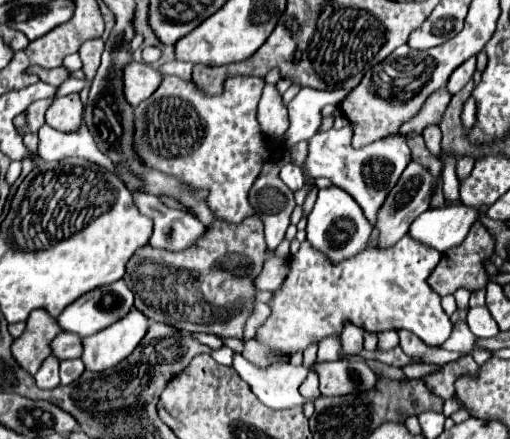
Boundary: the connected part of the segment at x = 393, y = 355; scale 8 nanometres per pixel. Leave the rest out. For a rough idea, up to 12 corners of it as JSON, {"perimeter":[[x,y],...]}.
{"perimeter":[[401,350],[367,351],[358,355],[365,359],[375,359],[399,366],[411,362],[411,358]]}

